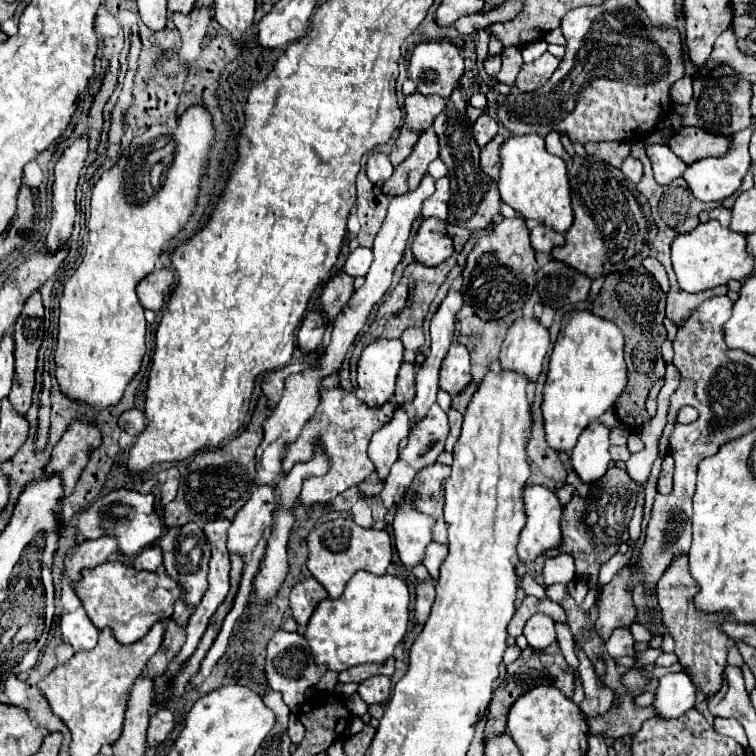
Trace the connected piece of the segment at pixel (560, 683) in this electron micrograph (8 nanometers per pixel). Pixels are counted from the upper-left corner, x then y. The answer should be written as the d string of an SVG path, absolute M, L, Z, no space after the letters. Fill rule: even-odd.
M557 643L549 645L547 649L527 647L515 663L507 665L507 675L505 675L503 683L495 689L495 695L489 705L489 721L487 721L487 729L485 729L485 739L489 735L497 735L497 733L505 731L505 715L509 713L509 707L515 703L515 699L519 695L523 695L525 691L529 691L537 685L553 685L559 691L563 691L563 695L567 695L567 697L573 695L573 671L567 667L567 661L565 661L563 653L559 651Z

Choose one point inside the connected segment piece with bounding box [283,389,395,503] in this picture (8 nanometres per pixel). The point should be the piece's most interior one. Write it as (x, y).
(346, 425)

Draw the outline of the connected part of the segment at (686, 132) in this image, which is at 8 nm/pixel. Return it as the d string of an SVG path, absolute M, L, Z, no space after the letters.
M683 127L669 143L671 151L687 165L705 157L723 157L731 149L731 137L709 133L699 127Z

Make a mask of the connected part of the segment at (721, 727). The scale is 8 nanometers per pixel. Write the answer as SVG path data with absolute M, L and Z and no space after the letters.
M715 719L715 731L727 737L737 739L743 747L747 747L747 739L745 739L745 731L741 727L741 723L737 719Z

